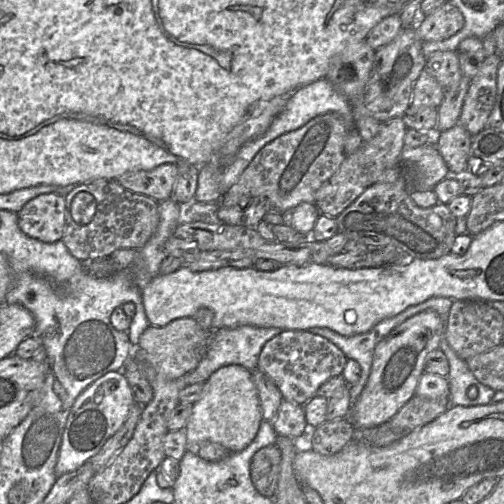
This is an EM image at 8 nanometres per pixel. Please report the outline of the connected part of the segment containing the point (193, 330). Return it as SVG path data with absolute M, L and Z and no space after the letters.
M180 318L164 327L149 325L141 334L134 356L139 363L150 364L167 379L178 379L194 371L205 356L210 334L203 330L193 318Z

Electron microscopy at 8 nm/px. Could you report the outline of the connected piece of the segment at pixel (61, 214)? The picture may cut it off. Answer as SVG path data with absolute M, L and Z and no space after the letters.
M46 193L28 201L17 213L18 226L27 236L46 243L62 239L65 229L65 197Z

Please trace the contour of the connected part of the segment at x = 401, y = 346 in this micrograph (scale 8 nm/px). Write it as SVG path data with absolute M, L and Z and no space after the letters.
M425 310L404 321L376 345L368 381L346 417L354 427L369 429L387 423L415 395L426 357L440 347L442 338L444 318Z

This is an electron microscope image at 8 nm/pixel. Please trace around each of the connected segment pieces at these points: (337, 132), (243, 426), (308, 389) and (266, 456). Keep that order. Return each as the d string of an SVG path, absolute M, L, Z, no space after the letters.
M327 113L312 119L300 129L279 136L256 154L238 181L222 196L221 205L245 206L253 198L262 196L269 200L271 211L286 214L302 203L314 203L316 192L337 172L345 159L344 143L347 133L346 120L337 113Z
M240 365L221 367L206 380L201 398L192 405L192 413L185 427L188 450L197 454L196 447L203 442L212 442L222 445L229 453L240 452L254 440L263 421L252 371Z
M282 331L263 346L257 370L276 384L284 400L304 406L330 378L342 376L347 360L336 345L322 336L309 331Z
M271 445L257 451L250 463L250 476L260 495L274 499L280 473L281 451Z

